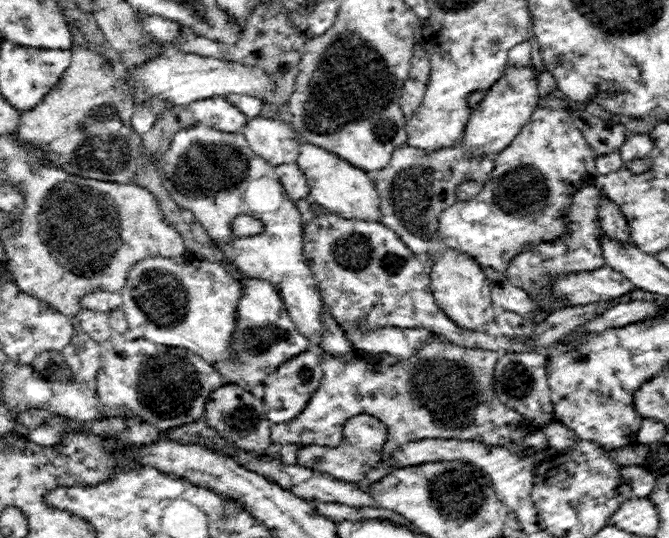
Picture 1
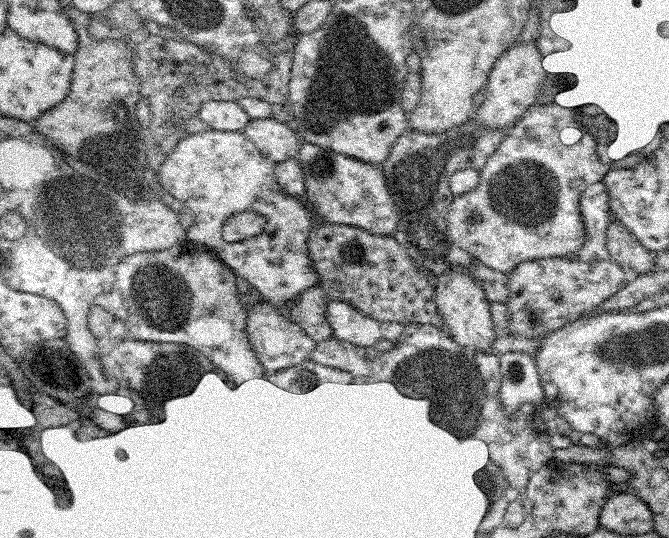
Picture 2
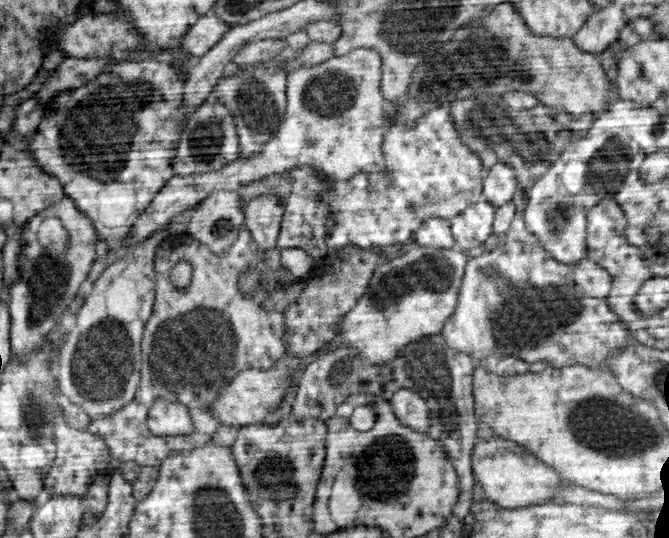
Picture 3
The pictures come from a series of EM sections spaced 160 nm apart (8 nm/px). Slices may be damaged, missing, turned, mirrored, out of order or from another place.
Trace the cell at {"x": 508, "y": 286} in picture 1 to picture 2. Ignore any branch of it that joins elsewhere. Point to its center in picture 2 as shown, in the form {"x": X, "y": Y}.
{"x": 418, "y": 172}

